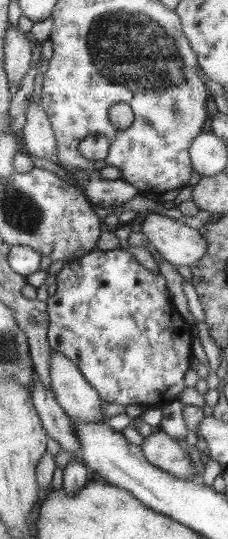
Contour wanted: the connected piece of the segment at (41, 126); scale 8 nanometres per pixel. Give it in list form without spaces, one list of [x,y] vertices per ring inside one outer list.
[[[28,102],[20,140],[22,151],[46,159],[54,159],[55,137],[46,112],[34,102]]]

